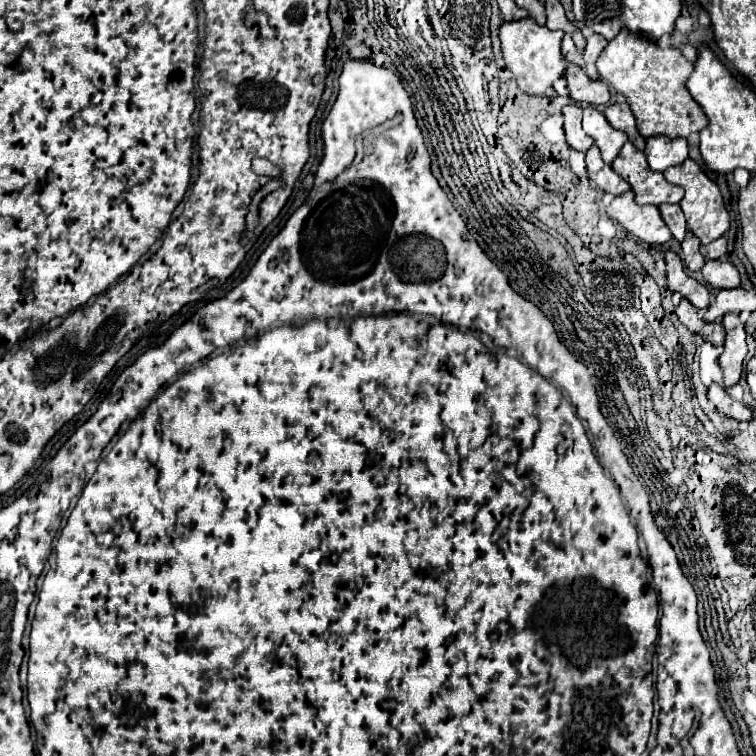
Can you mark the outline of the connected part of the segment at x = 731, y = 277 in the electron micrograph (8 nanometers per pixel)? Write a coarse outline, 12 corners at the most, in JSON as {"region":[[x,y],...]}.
{"region":[[725,258],[705,262],[713,288],[739,288],[737,268]]}

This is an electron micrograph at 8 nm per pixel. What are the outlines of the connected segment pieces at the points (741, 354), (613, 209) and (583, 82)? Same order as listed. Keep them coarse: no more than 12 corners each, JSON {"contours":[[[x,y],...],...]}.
{"contours":[[[737,314],[723,316],[727,330],[719,366],[725,388],[739,382],[747,356],[745,328]],[[631,190],[615,196],[607,214],[647,244],[671,232],[657,206],[635,204]],[[569,64],[567,88],[579,104],[609,104],[609,86]]]}

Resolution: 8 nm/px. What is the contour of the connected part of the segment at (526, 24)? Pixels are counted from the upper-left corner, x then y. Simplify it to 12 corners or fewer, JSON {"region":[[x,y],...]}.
{"region":[[501,24],[503,60],[533,96],[559,76],[563,32]]}

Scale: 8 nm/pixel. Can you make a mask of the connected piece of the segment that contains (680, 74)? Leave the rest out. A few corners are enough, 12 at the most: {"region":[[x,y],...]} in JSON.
{"region":[[623,28],[597,70],[645,138],[687,138],[707,116],[679,48]]}

